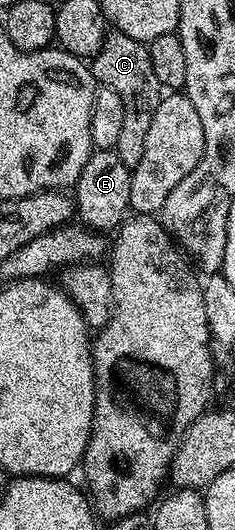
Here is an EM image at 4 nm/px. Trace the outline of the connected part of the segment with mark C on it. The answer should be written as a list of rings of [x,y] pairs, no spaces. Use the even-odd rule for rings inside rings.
[[[111,32],[105,44],[101,44],[101,52],[90,59],[89,65],[96,83],[118,90],[125,104],[125,120],[114,151],[121,156],[126,166],[133,168],[145,152],[145,135],[149,132],[149,123],[153,121],[153,112],[157,112],[157,95],[161,90],[157,76],[153,76],[153,64],[149,60],[147,46],[133,40],[133,36]]]

